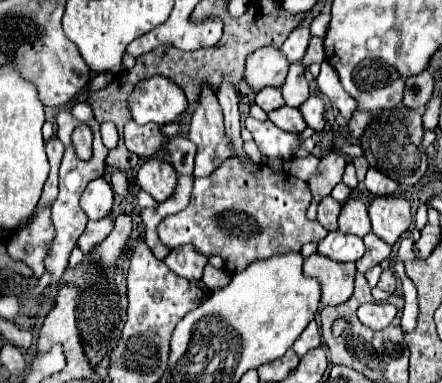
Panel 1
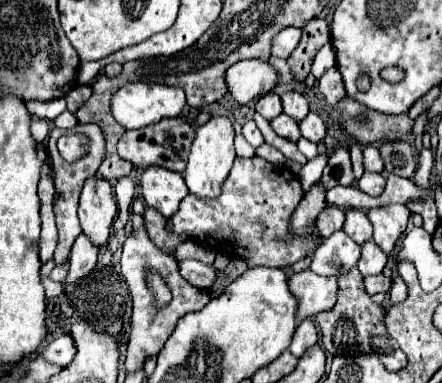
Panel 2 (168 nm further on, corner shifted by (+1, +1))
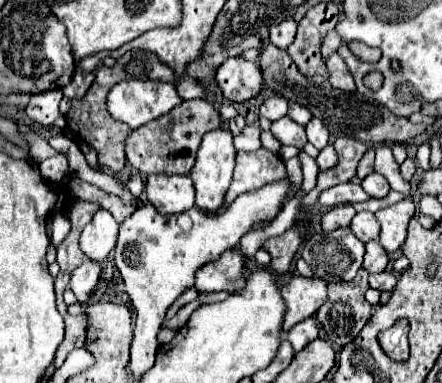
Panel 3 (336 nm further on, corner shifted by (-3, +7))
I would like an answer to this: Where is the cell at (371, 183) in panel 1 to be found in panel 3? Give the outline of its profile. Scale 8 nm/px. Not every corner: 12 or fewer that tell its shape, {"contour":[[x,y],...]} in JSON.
{"contour":[[370,173],[362,187],[370,197],[386,197],[388,181]]}

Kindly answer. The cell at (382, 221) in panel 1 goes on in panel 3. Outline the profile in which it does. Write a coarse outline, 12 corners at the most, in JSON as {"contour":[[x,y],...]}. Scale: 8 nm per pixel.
{"contour":[[410,199],[376,211],[380,245],[394,253],[416,213]]}

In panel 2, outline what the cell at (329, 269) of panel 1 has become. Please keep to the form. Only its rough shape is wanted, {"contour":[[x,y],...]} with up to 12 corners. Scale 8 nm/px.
{"contour":[[308,269],[288,287],[298,321],[328,311],[338,295],[336,277]]}

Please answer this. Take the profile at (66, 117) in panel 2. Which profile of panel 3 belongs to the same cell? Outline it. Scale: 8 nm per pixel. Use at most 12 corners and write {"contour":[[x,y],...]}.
{"contour":[[62,91],[32,95],[24,113],[40,125],[62,117]]}

